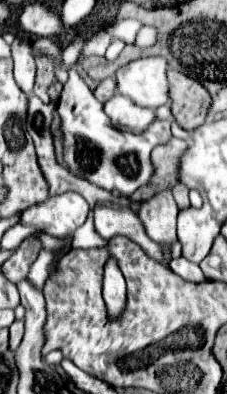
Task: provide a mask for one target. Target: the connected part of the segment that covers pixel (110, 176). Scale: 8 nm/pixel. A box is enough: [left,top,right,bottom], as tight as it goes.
[56,68,170,194]

